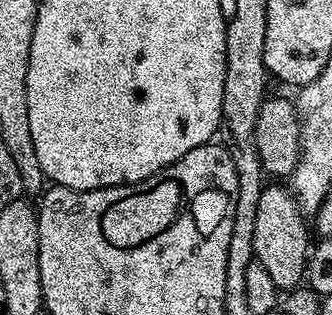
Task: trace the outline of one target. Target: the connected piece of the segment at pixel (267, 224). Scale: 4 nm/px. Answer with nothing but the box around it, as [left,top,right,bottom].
[254,187,312,290]

